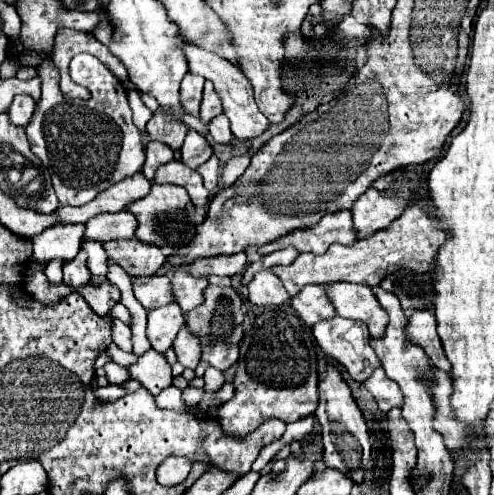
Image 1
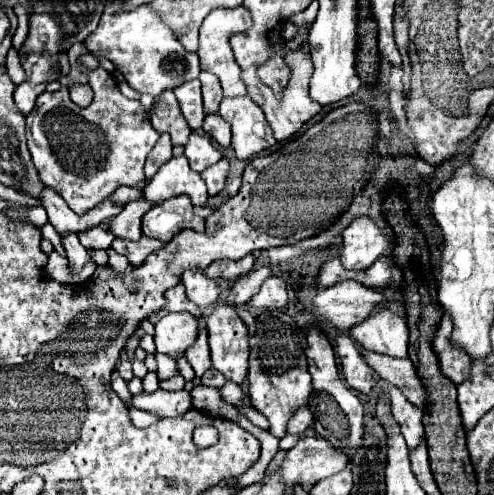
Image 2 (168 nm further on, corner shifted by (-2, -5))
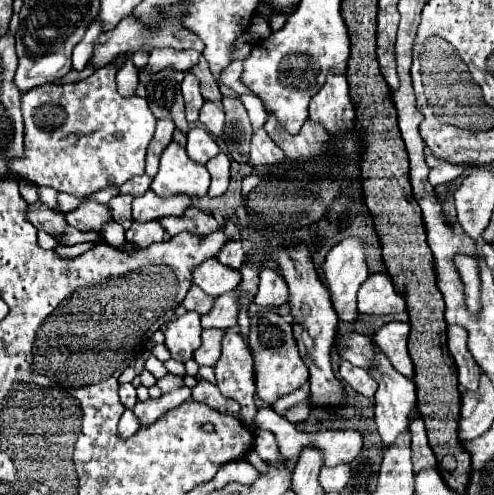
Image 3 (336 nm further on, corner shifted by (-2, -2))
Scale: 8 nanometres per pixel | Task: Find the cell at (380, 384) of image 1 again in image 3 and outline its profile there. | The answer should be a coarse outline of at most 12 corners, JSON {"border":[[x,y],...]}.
{"border":[[420,415],[410,421],[412,463],[418,473],[436,467]]}

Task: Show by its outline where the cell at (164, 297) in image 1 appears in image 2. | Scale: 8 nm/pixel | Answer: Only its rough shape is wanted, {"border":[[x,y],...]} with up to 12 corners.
{"border":[[182,284],[166,292],[168,312],[192,312],[202,316],[194,302],[188,300]]}

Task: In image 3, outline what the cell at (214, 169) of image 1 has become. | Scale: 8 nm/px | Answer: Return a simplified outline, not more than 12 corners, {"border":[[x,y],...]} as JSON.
{"border":[[218,153],[206,163],[208,195],[222,195],[230,183],[230,159]]}

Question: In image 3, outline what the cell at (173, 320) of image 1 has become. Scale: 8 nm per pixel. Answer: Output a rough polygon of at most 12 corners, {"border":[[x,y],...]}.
{"border":[[186,311],[168,323],[164,345],[184,363],[198,349],[200,315]]}

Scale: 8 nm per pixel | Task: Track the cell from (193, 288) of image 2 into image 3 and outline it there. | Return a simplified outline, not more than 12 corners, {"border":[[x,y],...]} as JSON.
{"border":[[216,259],[192,269],[192,281],[210,297],[240,285],[240,273]]}

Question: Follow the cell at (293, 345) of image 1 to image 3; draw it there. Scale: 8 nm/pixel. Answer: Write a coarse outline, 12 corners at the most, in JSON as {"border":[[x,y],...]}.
{"border":[[250,319],[256,395],[274,405],[308,383],[292,323]]}

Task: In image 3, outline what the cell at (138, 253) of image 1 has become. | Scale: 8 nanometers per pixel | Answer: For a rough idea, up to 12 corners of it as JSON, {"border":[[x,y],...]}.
{"border":[[158,221],[132,223],[126,241],[134,249],[146,249],[162,241],[166,233]]}

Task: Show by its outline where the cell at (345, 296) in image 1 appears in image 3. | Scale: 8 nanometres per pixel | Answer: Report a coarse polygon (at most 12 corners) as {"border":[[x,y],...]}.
{"border":[[390,321],[372,341],[402,375],[414,373],[409,323]]}

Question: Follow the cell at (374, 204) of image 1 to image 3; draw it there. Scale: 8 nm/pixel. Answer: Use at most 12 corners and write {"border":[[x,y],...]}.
{"border":[[352,235],[322,269],[338,317],[358,315],[356,291],[370,275],[364,243]]}

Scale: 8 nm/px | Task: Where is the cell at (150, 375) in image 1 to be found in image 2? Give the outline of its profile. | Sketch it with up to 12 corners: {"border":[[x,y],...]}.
{"border":[[156,354],[158,378],[168,380],[178,374],[176,360]]}

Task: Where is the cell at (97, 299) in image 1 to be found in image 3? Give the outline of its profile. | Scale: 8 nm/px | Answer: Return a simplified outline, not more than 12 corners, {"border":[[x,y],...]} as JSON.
{"border":[[66,227],[62,245],[94,241],[98,233],[82,233]]}

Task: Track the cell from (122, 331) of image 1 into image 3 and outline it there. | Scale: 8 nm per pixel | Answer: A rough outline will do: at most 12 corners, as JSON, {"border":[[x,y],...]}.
{"border":[[154,355],[148,357],[146,369],[156,379],[168,373],[162,361]]}

